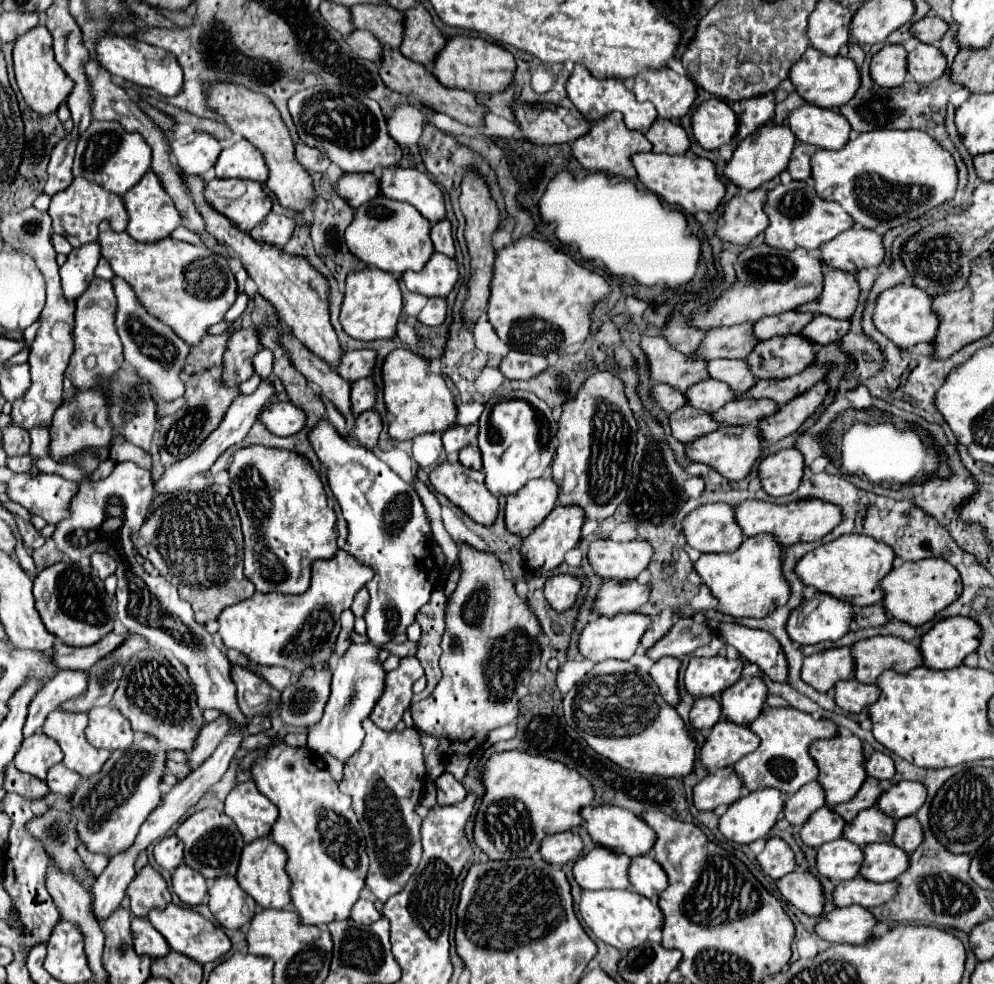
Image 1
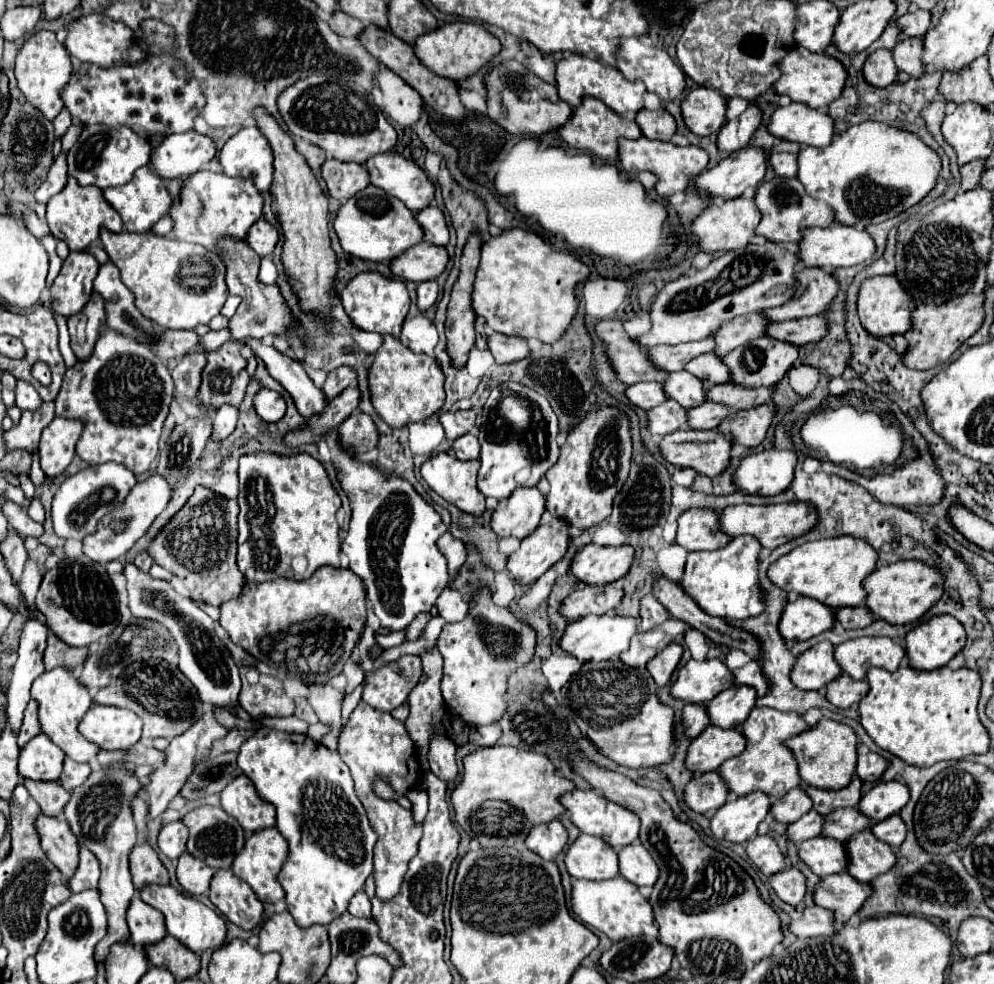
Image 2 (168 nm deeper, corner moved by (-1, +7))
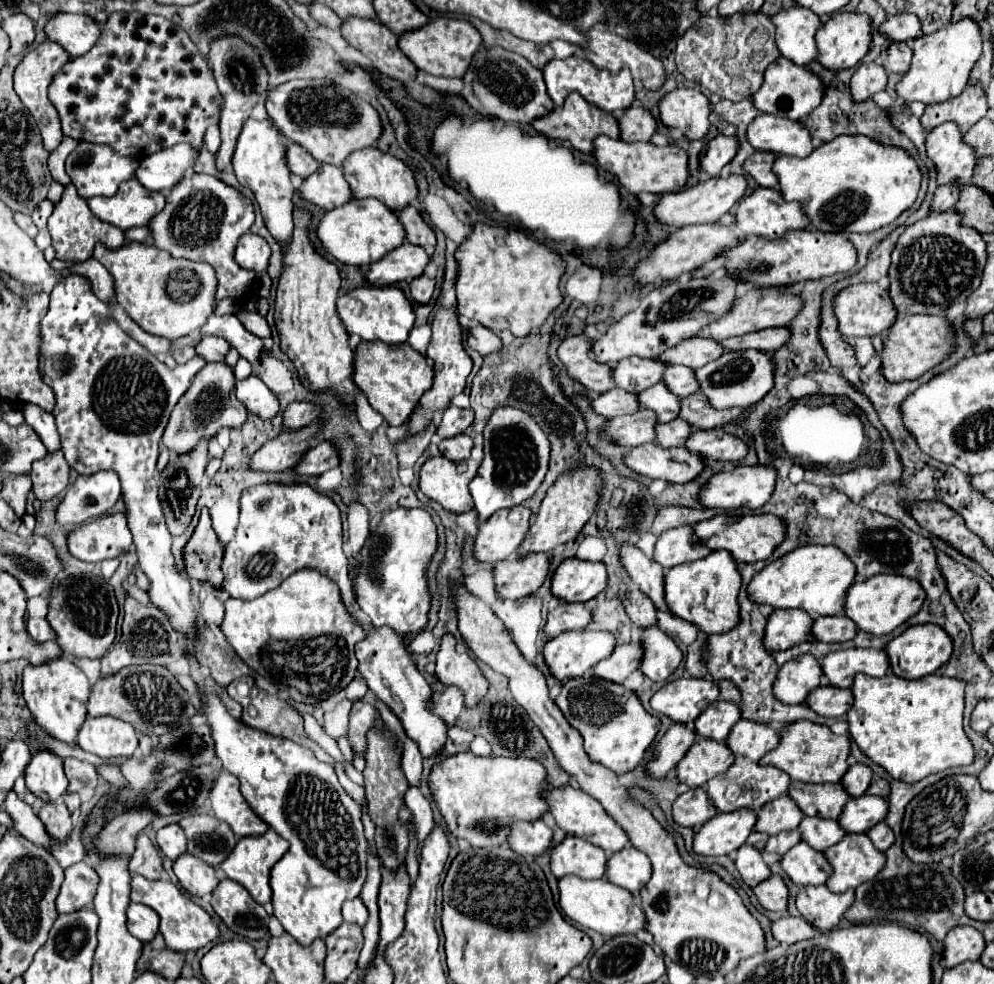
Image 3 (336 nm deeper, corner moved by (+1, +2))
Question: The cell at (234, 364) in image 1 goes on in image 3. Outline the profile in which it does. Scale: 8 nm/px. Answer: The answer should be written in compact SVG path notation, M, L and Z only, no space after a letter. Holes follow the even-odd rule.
M208 362L192 380L192 386L186 390L184 398L176 404L172 410L170 422L164 430L162 442L174 452L174 454L184 454L192 450L200 438L210 438L214 436L222 426L240 426L246 420L246 408L242 402L238 402L236 396L230 396L234 392L234 368L228 366L226 362Z

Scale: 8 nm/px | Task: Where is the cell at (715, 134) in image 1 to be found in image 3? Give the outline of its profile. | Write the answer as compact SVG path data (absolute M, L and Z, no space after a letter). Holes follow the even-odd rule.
M678 88L660 102L662 122L678 128L690 140L704 138L710 132L710 114L710 100L698 88Z

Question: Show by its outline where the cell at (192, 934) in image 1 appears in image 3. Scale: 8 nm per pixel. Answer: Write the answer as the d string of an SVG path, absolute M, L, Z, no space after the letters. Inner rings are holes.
M134 876L130 898L132 898L132 902L138 902L138 904L144 904L144 906L150 906L152 910L156 910L156 914L160 916L160 932L170 950L176 950L176 952L194 950L196 952L196 950L212 944L220 936L220 930L218 930L216 922L210 918L210 914L206 910L202 910L198 904L194 904L188 896L184 896L172 882L146 880L142 876Z

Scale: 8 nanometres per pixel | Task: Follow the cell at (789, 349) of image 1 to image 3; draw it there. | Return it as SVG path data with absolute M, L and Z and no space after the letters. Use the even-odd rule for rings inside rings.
M736 350L724 352L716 362L710 362L696 370L700 390L716 408L748 408L762 400L774 388L774 362L772 354L760 350Z

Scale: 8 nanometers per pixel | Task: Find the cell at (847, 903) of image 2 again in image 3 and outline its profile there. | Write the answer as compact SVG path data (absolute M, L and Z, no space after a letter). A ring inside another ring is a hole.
M804 886L796 896L796 906L800 914L822 932L836 928L846 914L846 910L856 900L854 890L846 890L836 894L828 890L828 886Z

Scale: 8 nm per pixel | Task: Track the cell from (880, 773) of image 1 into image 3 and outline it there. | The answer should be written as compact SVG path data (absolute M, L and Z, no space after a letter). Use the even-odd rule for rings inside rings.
M852 764L842 778L842 786L850 796L862 796L872 780L872 768L868 764Z

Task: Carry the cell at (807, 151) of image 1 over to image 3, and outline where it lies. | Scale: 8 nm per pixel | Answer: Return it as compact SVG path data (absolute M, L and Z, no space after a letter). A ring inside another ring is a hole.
M754 152L746 162L744 170L756 178L756 182L764 188L778 188L778 178L772 174L772 162L778 158L778 154L768 154L768 152Z

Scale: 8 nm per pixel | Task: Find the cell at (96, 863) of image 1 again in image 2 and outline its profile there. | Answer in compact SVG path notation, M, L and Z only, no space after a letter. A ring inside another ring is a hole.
M80 849L78 869L76 869L76 873L68 879L68 889L70 889L72 893L86 891L86 889L94 889L94 887L98 885L98 879L100 879L98 859L96 859L88 849Z

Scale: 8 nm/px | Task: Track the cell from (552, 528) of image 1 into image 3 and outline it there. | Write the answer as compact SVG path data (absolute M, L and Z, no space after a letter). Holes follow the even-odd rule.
M524 554L524 558L496 562L496 590L502 600L534 594L546 580L550 554Z

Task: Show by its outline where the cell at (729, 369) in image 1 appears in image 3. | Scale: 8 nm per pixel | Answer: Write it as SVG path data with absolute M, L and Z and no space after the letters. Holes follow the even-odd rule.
M668 366L664 372L664 384L680 398L700 390L700 386L696 386L696 374L688 366Z

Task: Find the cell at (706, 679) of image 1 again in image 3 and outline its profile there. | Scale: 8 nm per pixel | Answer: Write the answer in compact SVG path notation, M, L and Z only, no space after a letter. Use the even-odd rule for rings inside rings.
M682 676L666 686L662 686L650 700L650 706L656 714L666 714L672 718L672 722L682 722L682 724L692 724L712 702L716 702L720 696L720 688L716 682L708 682L708 678L692 678L692 676Z

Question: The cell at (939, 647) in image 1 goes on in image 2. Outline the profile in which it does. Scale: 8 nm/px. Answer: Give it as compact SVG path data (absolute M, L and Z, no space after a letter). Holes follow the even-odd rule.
M938 615L916 625L904 637L906 657L910 667L920 671L932 671L944 667L956 653L962 651L966 633L958 625L956 617Z

